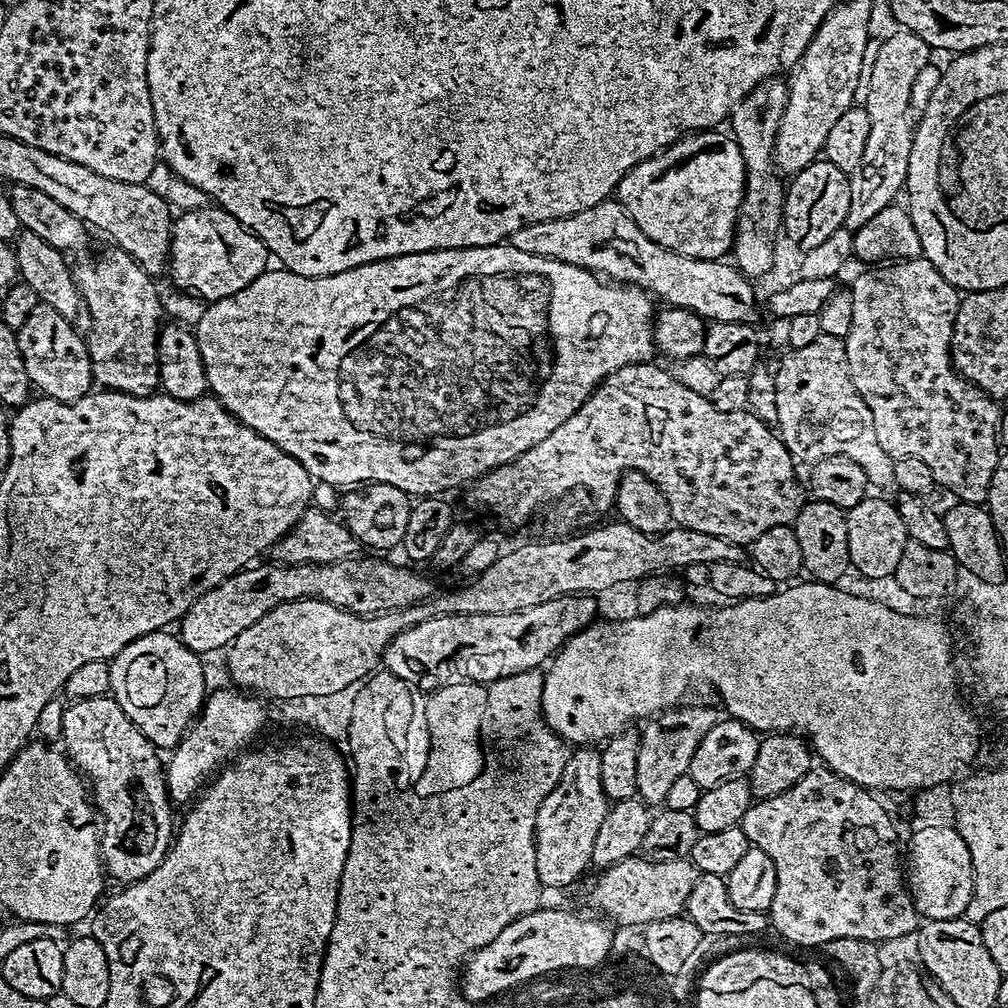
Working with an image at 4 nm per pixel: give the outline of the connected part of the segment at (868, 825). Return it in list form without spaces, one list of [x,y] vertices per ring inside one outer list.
[[[817,758],[790,786],[782,786],[782,790],[765,792],[757,795],[752,801],[750,810],[742,814],[738,825],[738,831],[747,843],[754,846],[762,846],[766,850],[766,855],[770,858],[770,866],[774,866],[774,882],[770,886],[770,902],[766,902],[762,913],[762,924],[769,928],[780,940],[785,940],[788,944],[812,944],[818,946],[822,938],[830,938],[830,934],[858,934],[869,938],[876,936],[888,936],[891,932],[896,932],[899,928],[904,928],[908,924],[908,919],[914,916],[912,903],[908,897],[908,889],[904,883],[904,865],[902,863],[902,840],[898,835],[898,829],[889,818],[885,805],[880,804],[880,800],[867,788],[865,781],[855,774],[849,774],[843,767],[837,766],[831,759]]]

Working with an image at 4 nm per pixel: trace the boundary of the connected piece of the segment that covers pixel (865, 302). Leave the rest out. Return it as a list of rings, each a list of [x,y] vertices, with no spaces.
[[[923,258],[912,260],[901,260],[899,262],[880,262],[875,266],[861,267],[861,272],[852,280],[852,289],[849,290],[846,300],[850,306],[850,334],[846,343],[843,345],[844,361],[846,370],[850,374],[850,382],[862,398],[862,406],[866,406],[866,414],[870,414],[870,426],[874,430],[874,439],[878,441],[878,446],[893,458],[905,456],[917,456],[926,462],[933,475],[935,487],[946,495],[953,496],[956,504],[969,504],[975,508],[983,508],[992,503],[992,486],[996,480],[996,471],[1000,469],[1002,458],[1006,455],[1003,440],[998,436],[1000,426],[1000,408],[996,405],[996,400],[991,389],[984,384],[978,383],[971,375],[964,372],[958,365],[955,358],[954,345],[956,342],[956,315],[960,309],[960,300],[958,299],[958,289],[934,266],[930,261]]]

